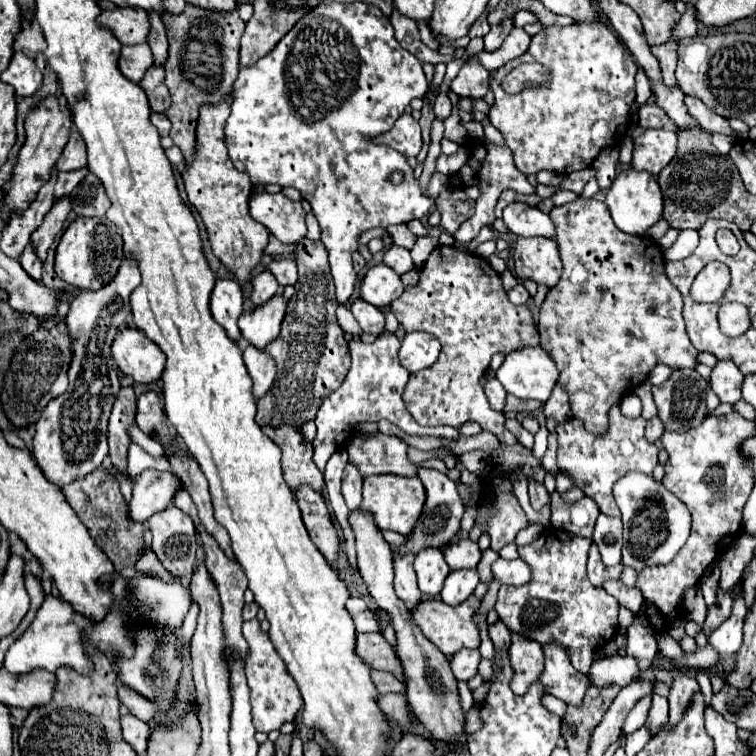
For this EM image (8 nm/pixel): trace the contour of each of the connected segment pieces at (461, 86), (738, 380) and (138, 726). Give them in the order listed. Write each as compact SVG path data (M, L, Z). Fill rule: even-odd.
M469 57L461 67L459 75L453 79L451 91L459 97L485 97L485 93L489 91L489 71L475 57Z
M717 361L717 365L711 371L709 383L721 403L735 403L741 399L743 373L735 367L735 363Z
M133 715L121 717L121 727L123 727L123 737L129 745L135 747L137 753L143 753L147 749L147 737L149 737L149 725L143 723L141 719Z

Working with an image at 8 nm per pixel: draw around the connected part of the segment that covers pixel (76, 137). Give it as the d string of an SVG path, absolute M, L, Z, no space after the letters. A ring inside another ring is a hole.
M73 127L69 143L65 145L61 157L57 159L57 171L75 171L75 169L83 169L85 165L87 165L87 147L79 131L75 131Z

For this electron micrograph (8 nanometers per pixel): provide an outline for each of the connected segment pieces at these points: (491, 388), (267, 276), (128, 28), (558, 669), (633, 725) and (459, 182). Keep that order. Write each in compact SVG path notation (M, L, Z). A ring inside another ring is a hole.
M495 377L487 379L487 383L485 383L485 395L487 395L487 399L489 399L489 403L491 403L491 407L493 407L493 409L503 411L507 391L503 389L503 385L501 385Z
M261 271L261 273L251 277L251 295L249 295L249 299L251 299L253 305L263 305L277 293L277 289L279 289L279 283L275 281L275 277L267 271Z
M119 7L107 9L97 17L97 25L109 29L121 45L137 45L147 41L149 13L141 7Z
M555 641L545 647L545 671L539 681L545 685L547 693L569 705L579 705L587 691L587 677L575 671L565 647Z
M643 697L643 699L641 699L641 701L629 711L629 715L627 715L627 719L625 719L621 731L623 731L625 735L629 735L629 733L641 729L641 727L645 725L645 719L647 719L649 707L651 707L651 699L649 699L649 697Z
M485 137L481 139L469 139L465 141L465 147L467 147L467 153L469 153L469 159L467 163L455 173L455 187L457 189L465 189L465 187L477 187L481 191L481 195L477 197L477 207L475 207L475 215L471 219L467 219L465 223L461 223L459 231L455 233L455 239L459 243L469 243L471 239L477 237L477 233L481 231L481 227L491 227L493 225L493 219L495 219L495 203L497 203L497 197L511 189L515 193L523 193L523 195L533 195L535 193L535 187L527 181L527 177L523 177L519 173L519 169L515 167L513 163L513 155L511 155L511 149L507 145L495 145L491 141L487 141Z

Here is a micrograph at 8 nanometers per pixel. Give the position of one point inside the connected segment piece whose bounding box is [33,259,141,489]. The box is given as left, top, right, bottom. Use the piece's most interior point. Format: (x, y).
(71, 439)

